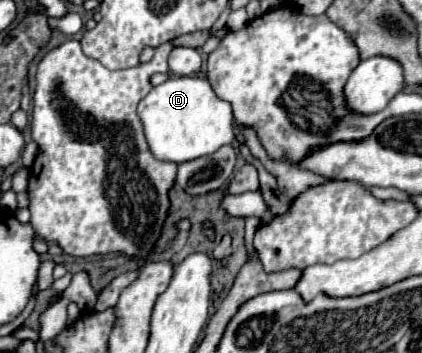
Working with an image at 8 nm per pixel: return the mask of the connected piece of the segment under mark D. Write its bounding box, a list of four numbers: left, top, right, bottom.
[137,76,237,164]

